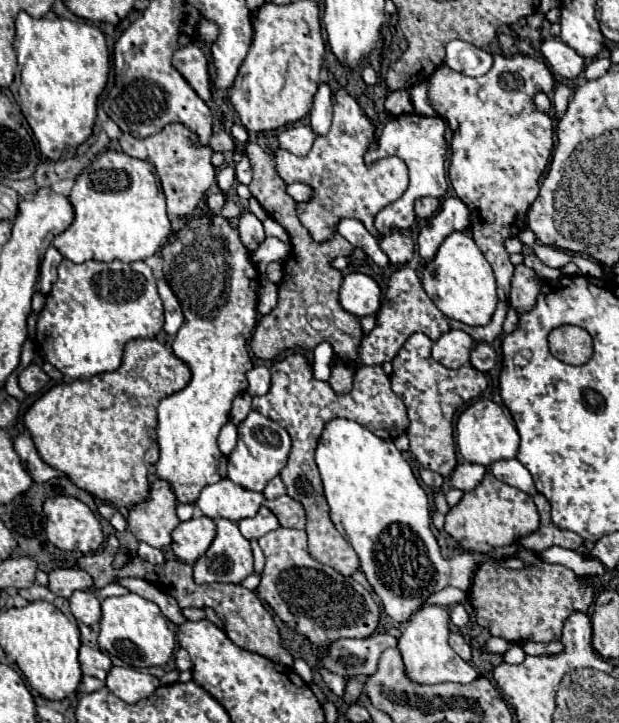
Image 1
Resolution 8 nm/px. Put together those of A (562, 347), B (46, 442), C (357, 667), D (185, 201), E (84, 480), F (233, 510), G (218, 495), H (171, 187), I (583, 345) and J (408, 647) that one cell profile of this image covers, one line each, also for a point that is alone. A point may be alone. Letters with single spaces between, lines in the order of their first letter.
A I
B E
C
D H
F G
J

